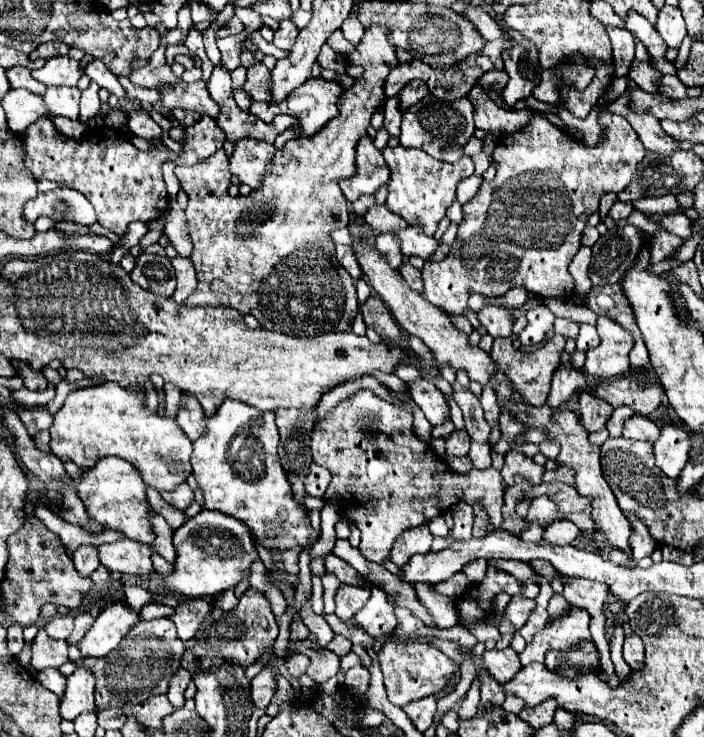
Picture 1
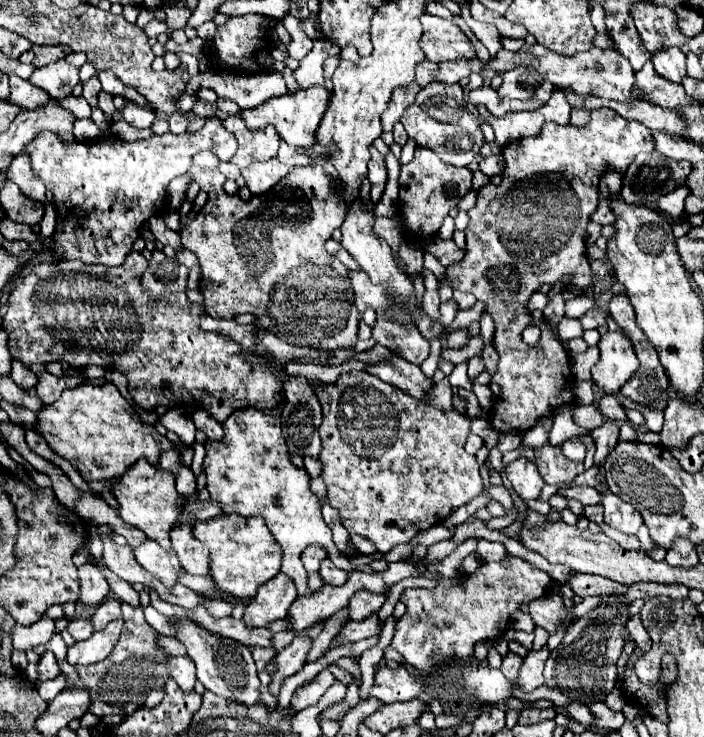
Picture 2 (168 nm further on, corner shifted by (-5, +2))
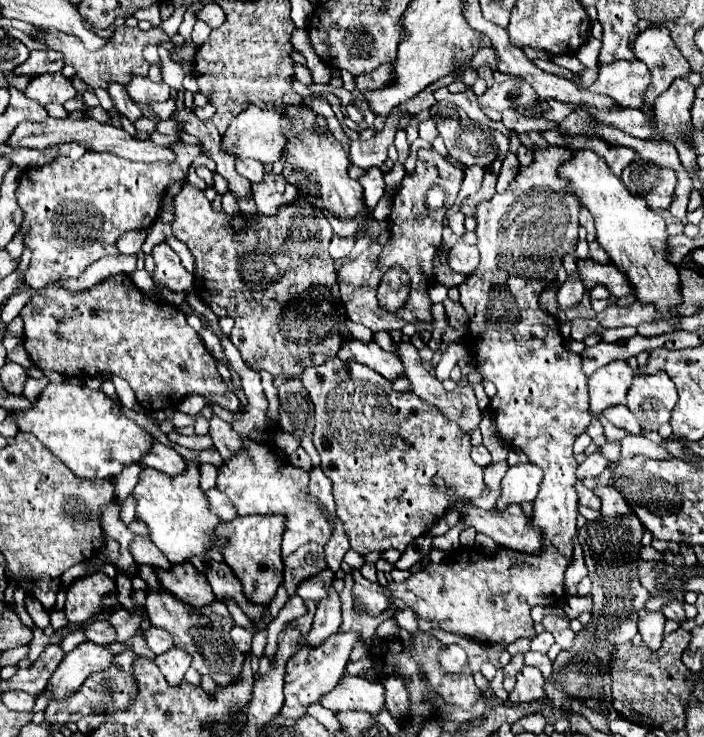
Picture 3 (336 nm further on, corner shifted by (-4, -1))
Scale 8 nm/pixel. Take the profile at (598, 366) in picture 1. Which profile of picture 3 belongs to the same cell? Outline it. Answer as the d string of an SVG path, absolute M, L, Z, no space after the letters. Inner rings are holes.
M611 361L603 369L589 375L589 411L601 415L611 405L625 405L625 395L631 387L633 371L625 361Z

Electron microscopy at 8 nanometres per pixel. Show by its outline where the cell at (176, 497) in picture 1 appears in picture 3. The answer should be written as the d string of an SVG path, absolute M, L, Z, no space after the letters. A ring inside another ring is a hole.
M153 441L147 455L143 455L141 465L163 471L165 475L179 475L183 471L185 461L173 447L165 447L159 441Z

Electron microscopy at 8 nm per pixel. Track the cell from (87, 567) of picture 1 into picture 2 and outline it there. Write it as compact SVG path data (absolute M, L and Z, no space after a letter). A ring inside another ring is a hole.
M92 562L82 564L78 568L78 574L80 574L80 598L78 598L80 602L94 606L100 604L110 594L108 582L96 564Z

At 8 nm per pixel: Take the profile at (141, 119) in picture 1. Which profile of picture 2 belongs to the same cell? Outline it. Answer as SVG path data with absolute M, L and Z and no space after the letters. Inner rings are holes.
M128 102L128 104L124 106L122 114L124 114L124 120L126 120L130 126L134 126L134 128L150 128L152 122L154 122L154 118L156 118L152 110L140 108L140 106L132 104L132 102Z

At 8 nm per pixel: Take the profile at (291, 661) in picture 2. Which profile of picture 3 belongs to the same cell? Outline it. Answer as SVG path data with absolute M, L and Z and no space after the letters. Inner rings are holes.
M329 587L327 599L321 599L317 603L313 627L307 635L309 647L317 647L319 643L323 643L323 639L337 633L339 627L341 627L341 601L339 601L337 591L333 587Z

